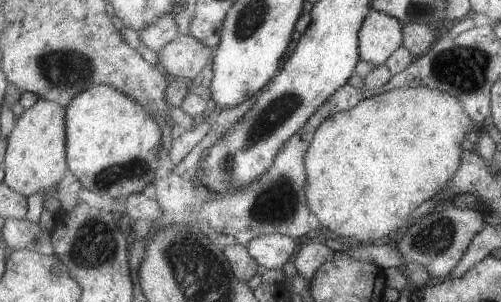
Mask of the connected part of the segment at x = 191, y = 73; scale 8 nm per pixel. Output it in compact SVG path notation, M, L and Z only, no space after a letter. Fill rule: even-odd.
M181 34L157 54L170 78L192 80L201 75L201 70L209 64L209 60L213 62L216 52L217 48L208 47L193 35Z

